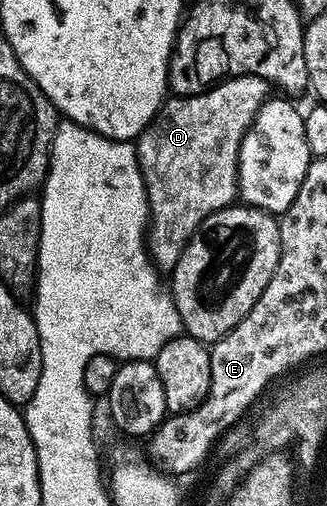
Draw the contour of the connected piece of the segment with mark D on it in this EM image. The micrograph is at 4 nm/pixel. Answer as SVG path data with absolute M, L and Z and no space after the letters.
M230 76L228 80L223 80L194 96L174 95L166 99L156 118L137 137L135 141L137 161L141 167L149 199L147 251L162 273L172 273L187 242L212 212L230 207L238 199L239 146L255 114L259 114L259 110L270 96L271 85L268 80L258 76Z

